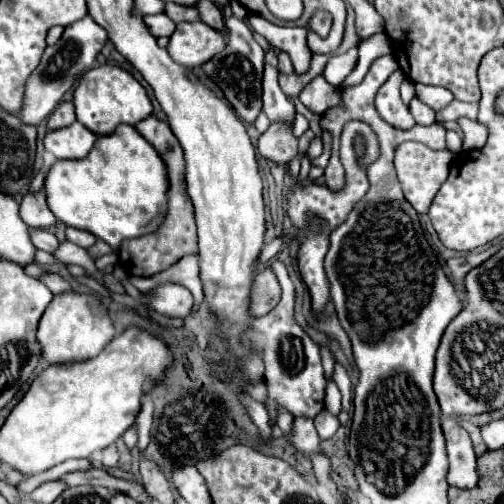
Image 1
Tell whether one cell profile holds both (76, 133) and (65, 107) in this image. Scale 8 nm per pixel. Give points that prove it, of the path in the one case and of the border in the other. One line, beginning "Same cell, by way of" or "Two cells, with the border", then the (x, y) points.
Two cells, with the border (48, 130), (64, 128), (68, 125), (73, 124), (73, 122), (76, 121)

